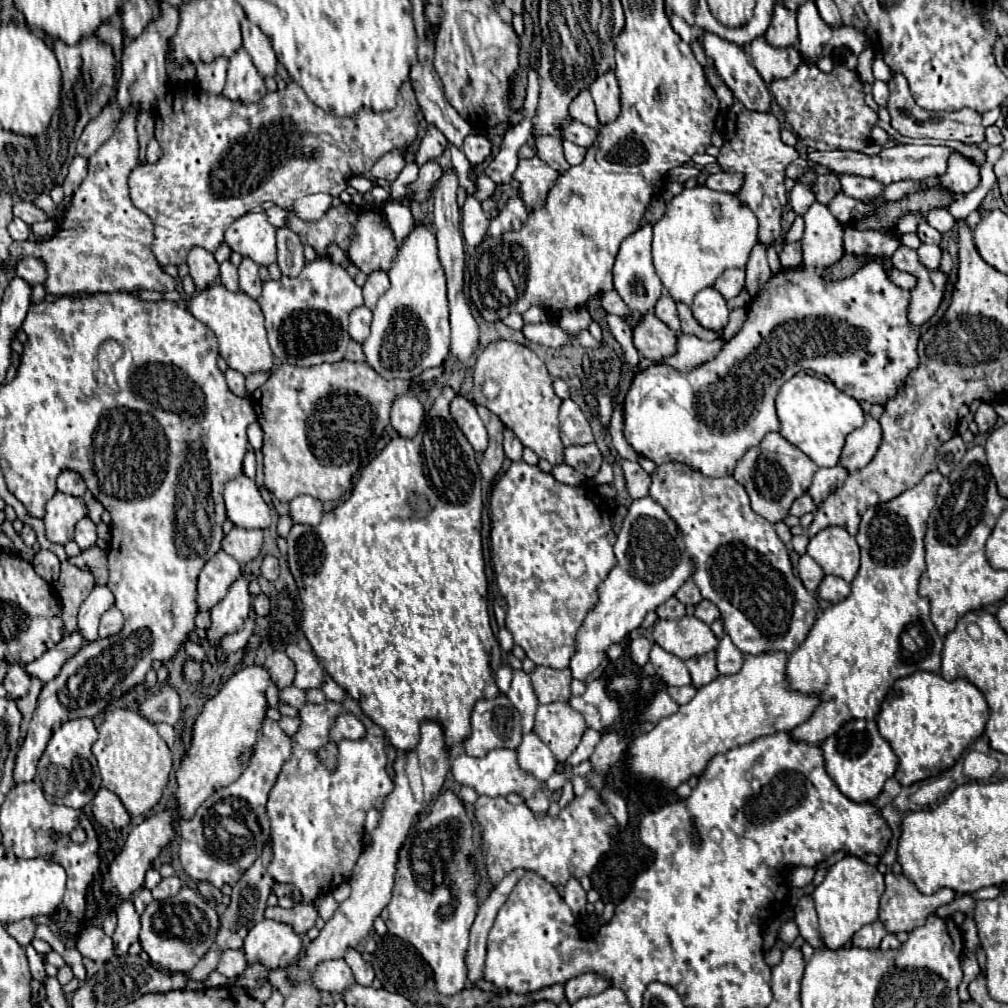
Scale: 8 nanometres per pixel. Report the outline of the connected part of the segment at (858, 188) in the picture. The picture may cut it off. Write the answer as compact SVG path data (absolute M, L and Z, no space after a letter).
M840 176L841 189L846 196L852 196L856 200L872 200L882 194L884 184L874 178L862 178L862 176Z

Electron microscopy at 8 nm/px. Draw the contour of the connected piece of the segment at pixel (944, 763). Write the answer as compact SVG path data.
M920 670L896 680L876 718L880 736L888 740L898 756L894 778L902 786L910 786L950 770L962 752L982 736L988 716L990 712L982 692L964 678L948 682L940 674Z

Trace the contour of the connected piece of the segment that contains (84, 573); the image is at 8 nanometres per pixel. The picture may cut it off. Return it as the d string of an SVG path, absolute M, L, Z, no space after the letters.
M60 544L50 546L58 558L62 558L62 574L60 574L60 604L62 604L62 618L66 622L66 634L76 628L76 614L80 604L86 600L90 590L96 586L94 574L84 568L76 568L66 562L64 548Z

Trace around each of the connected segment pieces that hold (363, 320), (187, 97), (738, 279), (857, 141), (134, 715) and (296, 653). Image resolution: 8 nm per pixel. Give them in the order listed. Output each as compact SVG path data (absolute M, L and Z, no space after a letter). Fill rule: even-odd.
M366 306L354 308L350 314L350 326L348 326L350 338L356 342L364 342L370 334L370 322L372 322L372 312Z
M410 80L402 84L394 110L382 114L362 110L352 118L326 114L322 108L314 106L306 98L304 90L294 82L290 82L286 90L268 92L254 106L198 92L192 84L172 88L156 108L156 138L164 156L156 164L140 164L128 178L132 204L154 222L152 252L156 260L160 264L180 266L194 246L214 252L224 242L224 232L234 220L266 202L292 212L292 204L300 196L310 192L346 190L352 176L368 172L380 156L392 150L404 152L416 140L418 110Z
M730 268L730 270L722 272L722 276L712 284L712 288L718 290L726 300L730 300L730 298L736 298L740 294L740 290L744 288L744 280L746 280L744 270Z
M842 60L834 62L832 72L822 72L816 64L800 64L796 72L790 78L774 80L770 84L770 92L776 98L778 106L782 108L786 122L794 128L794 132L800 136L800 140L806 146L821 146L821 149L836 150L862 150L870 144L870 130L876 124L878 116L874 110L870 110L864 102L864 82L860 80L856 70L850 70Z
M114 708L98 726L98 740L92 750L98 760L102 784L122 800L130 816L142 816L158 804L172 772L172 754L152 722L134 710Z
M290 644L286 648L286 654L296 664L296 678L294 678L296 688L310 690L310 688L320 688L322 686L324 668L320 666L320 662L316 660L312 650L300 650L298 644Z

